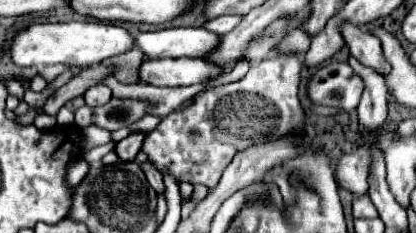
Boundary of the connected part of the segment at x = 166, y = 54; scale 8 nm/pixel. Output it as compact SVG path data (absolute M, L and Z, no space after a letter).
M169 28L157 32L137 34L135 44L151 58L197 58L213 52L221 40L215 32L205 28Z

